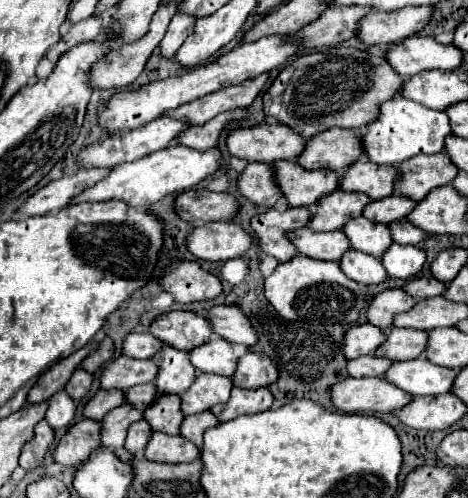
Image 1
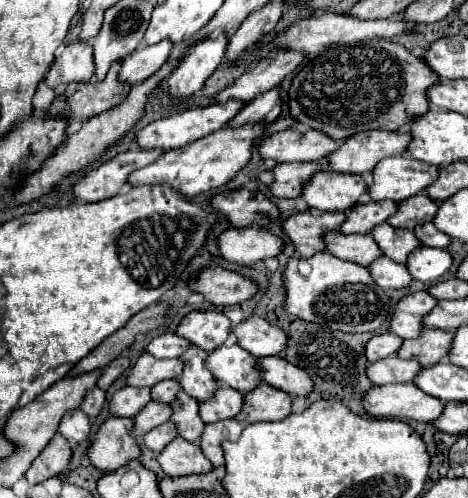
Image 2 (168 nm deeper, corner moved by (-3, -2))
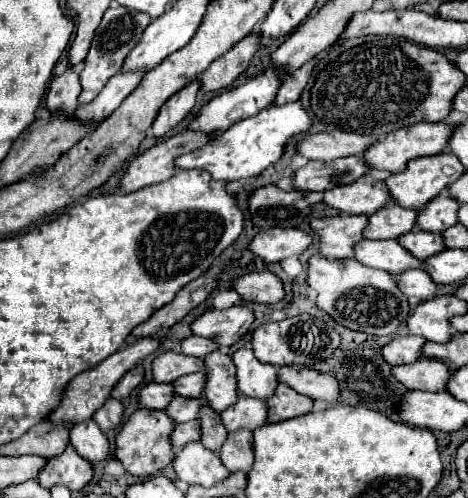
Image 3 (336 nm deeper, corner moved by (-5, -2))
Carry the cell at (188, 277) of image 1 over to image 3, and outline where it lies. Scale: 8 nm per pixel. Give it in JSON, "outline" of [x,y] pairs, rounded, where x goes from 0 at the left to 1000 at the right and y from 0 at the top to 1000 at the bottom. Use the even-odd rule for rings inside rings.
{"outline":[[[579,544],[515,552],[498,564],[498,580],[519,596],[524,608],[583,612],[609,596],[605,564]]]}

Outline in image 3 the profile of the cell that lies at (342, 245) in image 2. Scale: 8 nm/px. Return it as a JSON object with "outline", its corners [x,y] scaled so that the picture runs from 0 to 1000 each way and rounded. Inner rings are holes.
{"outline":[[[776,480],[759,492],[759,520],[784,536],[818,540],[835,552],[853,552],[870,540],[900,540],[904,524],[882,516],[853,484],[788,484]]]}

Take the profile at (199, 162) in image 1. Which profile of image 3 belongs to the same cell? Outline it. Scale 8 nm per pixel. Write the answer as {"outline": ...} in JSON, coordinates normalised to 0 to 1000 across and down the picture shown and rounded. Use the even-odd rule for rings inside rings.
{"outline":[[[643,203],[609,207],[609,211],[579,211],[549,227],[545,235],[519,239],[489,255],[481,267],[451,275],[451,283],[434,299],[417,299],[378,319],[382,339],[438,339],[464,363],[511,363],[519,355],[553,351],[579,327],[596,323],[609,307],[618,279],[656,267],[665,259],[665,235],[647,219]]]}

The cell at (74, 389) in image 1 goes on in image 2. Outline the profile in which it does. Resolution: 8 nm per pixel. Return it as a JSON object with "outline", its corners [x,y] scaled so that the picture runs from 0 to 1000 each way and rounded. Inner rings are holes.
{"outline":[[[199,777],[199,781],[190,781],[190,785],[182,789],[177,809],[173,809],[173,825],[177,825],[182,833],[190,833],[190,837],[203,837],[203,833],[216,825],[220,805],[224,805],[224,785],[212,781],[212,777]]]}

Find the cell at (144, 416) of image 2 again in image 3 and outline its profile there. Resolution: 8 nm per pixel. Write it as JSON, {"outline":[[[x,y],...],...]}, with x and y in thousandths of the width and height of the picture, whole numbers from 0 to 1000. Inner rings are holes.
{"outline":[[[374,797],[374,805],[365,805],[365,813],[353,821],[357,833],[374,845],[374,849],[395,849],[395,845],[412,845],[425,841],[425,821],[438,813],[438,805],[429,797]]]}

